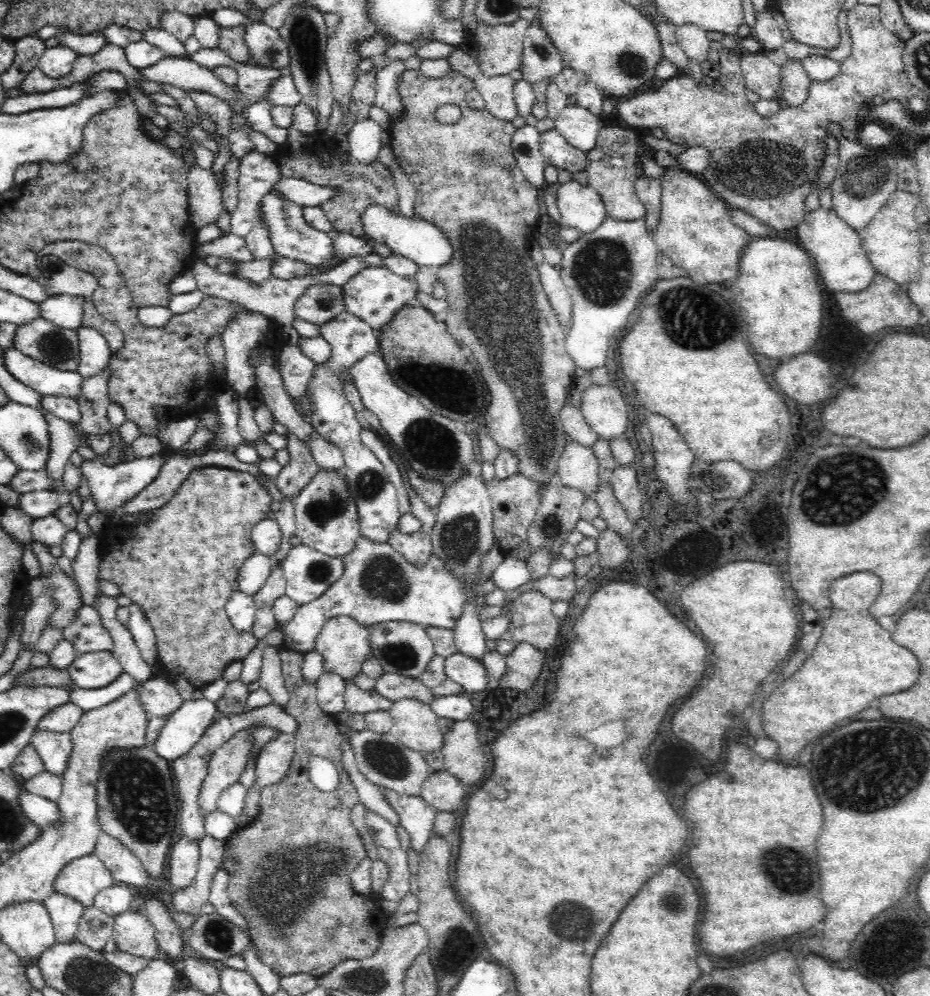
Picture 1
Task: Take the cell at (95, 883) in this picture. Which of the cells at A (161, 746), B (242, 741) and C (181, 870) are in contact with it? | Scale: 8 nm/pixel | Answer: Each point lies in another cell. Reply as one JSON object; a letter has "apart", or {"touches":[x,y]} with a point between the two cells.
{"A":"apart","B":"apart","C":"apart"}

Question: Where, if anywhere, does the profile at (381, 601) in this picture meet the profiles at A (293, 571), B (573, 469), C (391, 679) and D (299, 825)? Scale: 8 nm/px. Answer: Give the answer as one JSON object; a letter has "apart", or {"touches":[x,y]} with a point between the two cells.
{"A":{"touches":[329,586]},"B":"apart","C":"apart","D":{"touches":[290,650]}}

